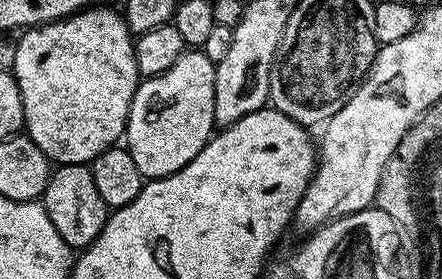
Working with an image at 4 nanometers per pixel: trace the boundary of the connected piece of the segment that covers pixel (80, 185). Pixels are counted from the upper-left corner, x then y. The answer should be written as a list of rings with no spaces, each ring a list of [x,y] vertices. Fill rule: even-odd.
[[[61,164],[51,169],[48,185],[42,197],[46,214],[50,214],[50,222],[54,222],[54,230],[62,234],[62,238],[73,250],[89,248],[102,234],[102,226],[106,226],[110,209],[102,202],[102,194],[98,194],[98,186],[94,186],[94,174],[87,164]]]

